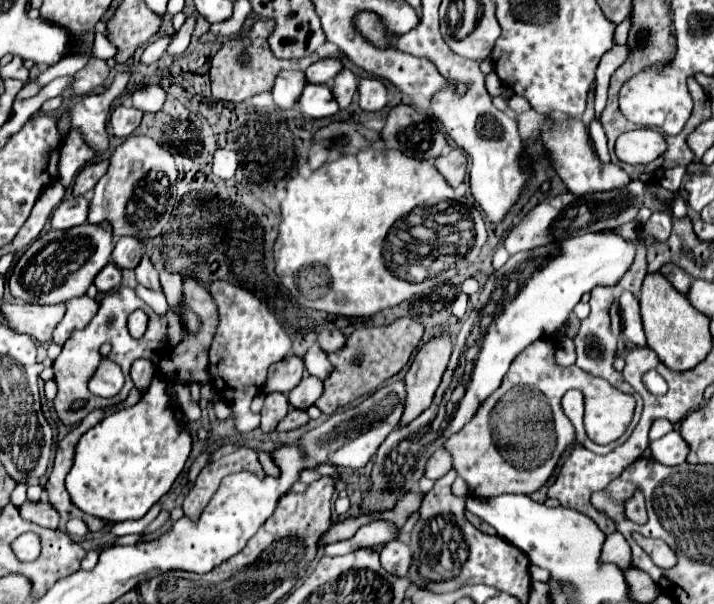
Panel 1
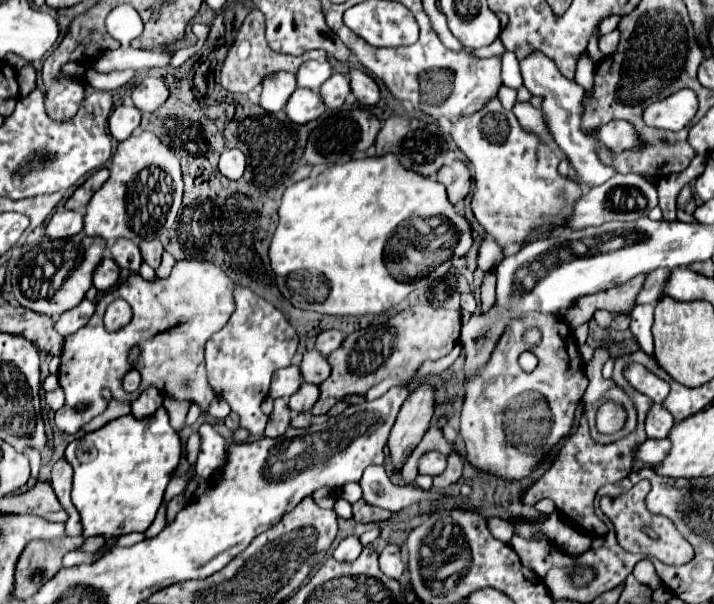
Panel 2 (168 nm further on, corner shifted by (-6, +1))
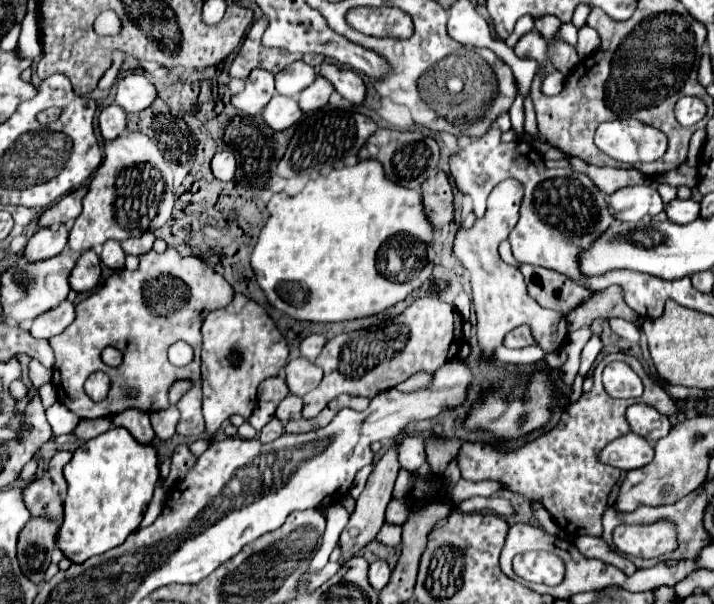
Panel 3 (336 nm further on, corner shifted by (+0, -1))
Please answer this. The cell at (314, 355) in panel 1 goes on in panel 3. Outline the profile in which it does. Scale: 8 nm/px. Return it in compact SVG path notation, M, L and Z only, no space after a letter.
M304 357L292 359L284 367L284 373L286 373L286 383L290 393L298 397L304 397L308 391L316 389L322 381L322 369Z

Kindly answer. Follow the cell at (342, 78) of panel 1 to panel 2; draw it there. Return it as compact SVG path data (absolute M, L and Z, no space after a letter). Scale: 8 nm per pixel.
M334 73L322 87L320 87L320 95L324 99L324 103L328 105L328 109L336 111L344 105L346 97L350 95L350 85L348 85L348 77L342 73Z

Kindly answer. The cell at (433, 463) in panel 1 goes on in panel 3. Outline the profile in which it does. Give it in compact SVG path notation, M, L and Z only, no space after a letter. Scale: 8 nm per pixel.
M404 437L396 449L398 449L400 467L408 469L410 473L414 473L422 463L426 463L424 439L420 437Z

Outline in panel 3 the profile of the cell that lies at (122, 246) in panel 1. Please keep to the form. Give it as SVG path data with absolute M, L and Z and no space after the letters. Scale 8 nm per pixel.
M106 241L102 245L100 259L102 259L102 263L106 267L110 267L110 269L124 269L124 257L126 255L124 255L124 251L122 251L118 241Z

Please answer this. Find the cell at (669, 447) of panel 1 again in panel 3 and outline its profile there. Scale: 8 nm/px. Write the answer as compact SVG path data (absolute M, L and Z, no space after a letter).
M626 433L616 441L612 441L610 445L606 445L600 451L598 461L604 465L612 465L620 471L632 471L648 465L652 457L654 457L654 449L648 441L644 441L644 437Z

